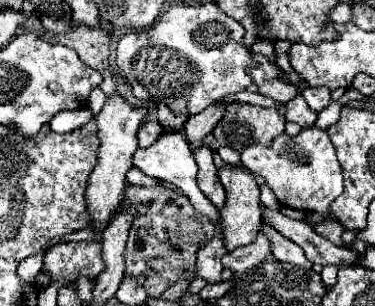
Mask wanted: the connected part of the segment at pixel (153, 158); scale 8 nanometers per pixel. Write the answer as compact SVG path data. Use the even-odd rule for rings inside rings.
M166 131L164 137L160 137L160 141L156 141L156 145L150 145L148 149L138 149L132 155L132 165L138 167L142 173L154 177L154 179L162 179L166 183L176 185L190 199L190 205L194 207L194 211L198 211L200 215L204 215L216 227L216 231L224 231L224 225L222 225L222 219L220 219L220 211L210 203L210 199L196 185L198 165L196 165L196 159L192 157L190 143L180 133Z

